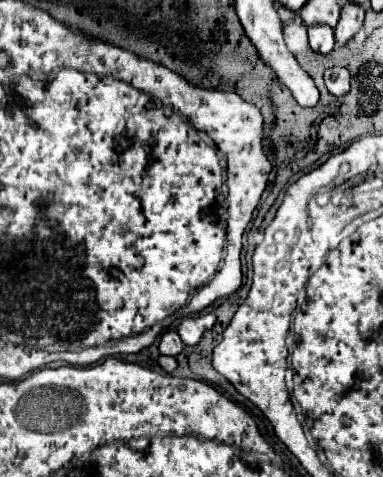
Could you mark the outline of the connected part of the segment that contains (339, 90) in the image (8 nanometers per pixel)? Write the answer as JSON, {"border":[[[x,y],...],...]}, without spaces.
{"border":[[[330,66],[324,72],[324,82],[334,96],[344,96],[350,92],[350,72],[342,66]]]}

